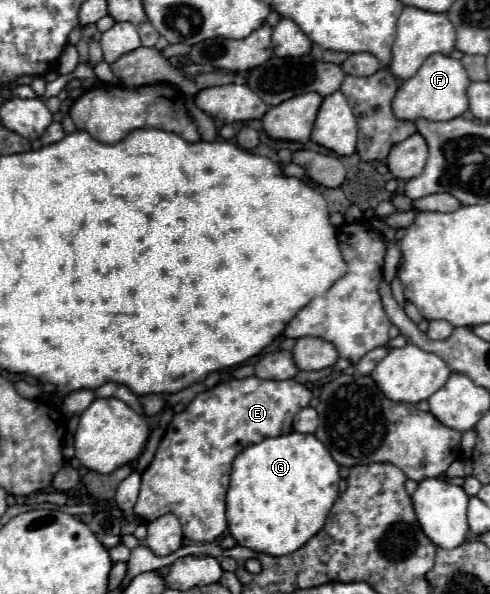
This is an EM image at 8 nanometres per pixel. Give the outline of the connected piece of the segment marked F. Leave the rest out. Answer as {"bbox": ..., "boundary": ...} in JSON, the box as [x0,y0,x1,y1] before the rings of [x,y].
{"bbox":[393,55,471,121],"boundary":[[[431,55],[421,69],[407,81],[401,83],[395,99],[393,99],[393,113],[399,119],[415,121],[415,117],[427,117],[431,121],[449,121],[451,117],[459,117],[467,111],[469,99],[467,99],[467,87],[471,79],[467,77],[467,71],[459,59],[447,57],[447,55]]]}

